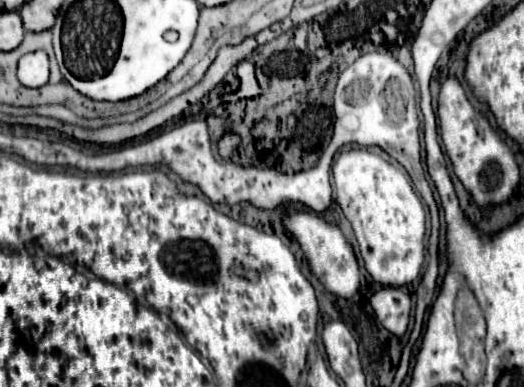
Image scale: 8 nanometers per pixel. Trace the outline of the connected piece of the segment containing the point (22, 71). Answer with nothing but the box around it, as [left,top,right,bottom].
[19,51,49,87]

